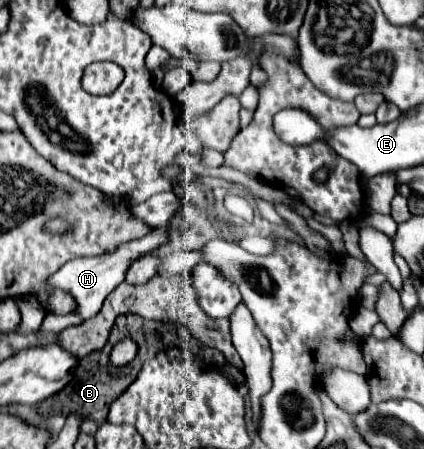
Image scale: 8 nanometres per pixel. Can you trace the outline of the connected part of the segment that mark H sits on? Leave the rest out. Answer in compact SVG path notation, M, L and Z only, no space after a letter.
M153 228L147 236L143 236L139 240L133 240L133 242L127 242L127 244L119 246L115 252L111 252L111 254L101 254L101 256L93 256L93 258L77 258L77 260L67 262L53 276L49 276L45 284L51 290L69 292L73 296L73 300L77 302L75 314L79 314L83 320L89 320L89 318L93 318L93 314L97 314L97 310L101 310L103 300L107 298L107 294L111 290L115 290L115 286L125 280L125 270L127 270L129 262L133 258L139 258L139 256L159 248L165 240L167 240L167 228Z

